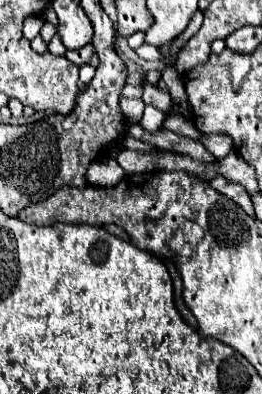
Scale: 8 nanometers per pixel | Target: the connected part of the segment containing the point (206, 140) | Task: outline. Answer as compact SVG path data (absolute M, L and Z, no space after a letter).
M211 134L211 136L203 136L201 144L205 146L205 150L210 152L216 159L225 158L229 152L234 150L233 141L227 138L225 134Z

